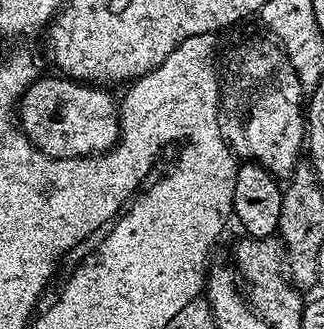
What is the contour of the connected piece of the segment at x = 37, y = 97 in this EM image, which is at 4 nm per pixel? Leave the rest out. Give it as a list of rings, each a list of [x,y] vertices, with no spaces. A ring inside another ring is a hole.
[[[41,77],[31,83],[18,100],[18,121],[31,140],[35,150],[46,153],[52,159],[83,159],[85,155],[103,155],[121,142],[120,111],[111,90],[100,85],[84,83],[67,77],[47,79]]]

